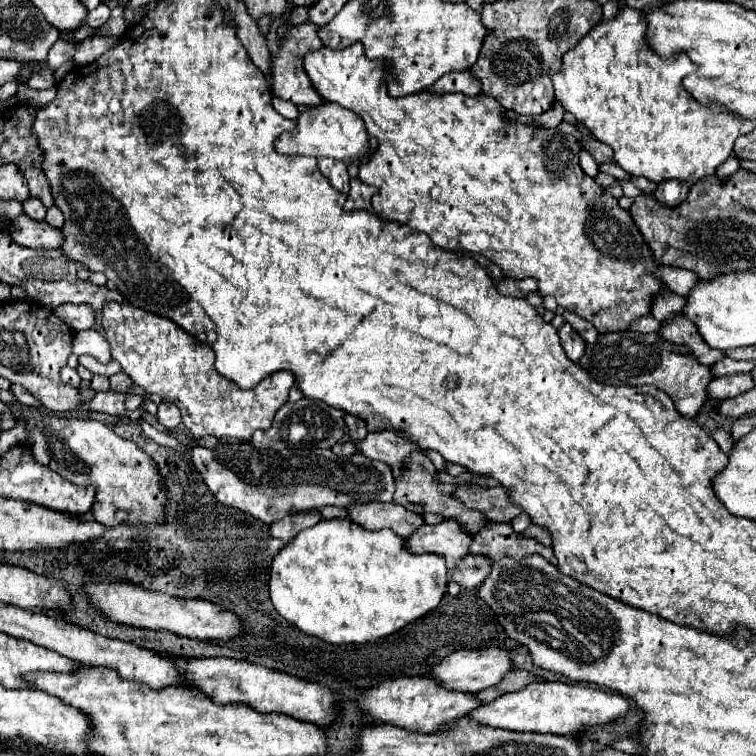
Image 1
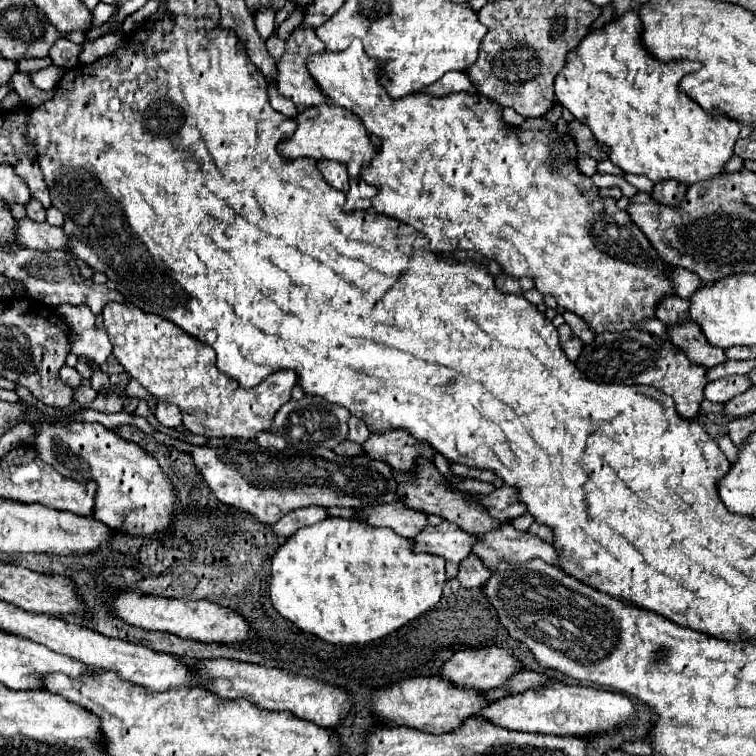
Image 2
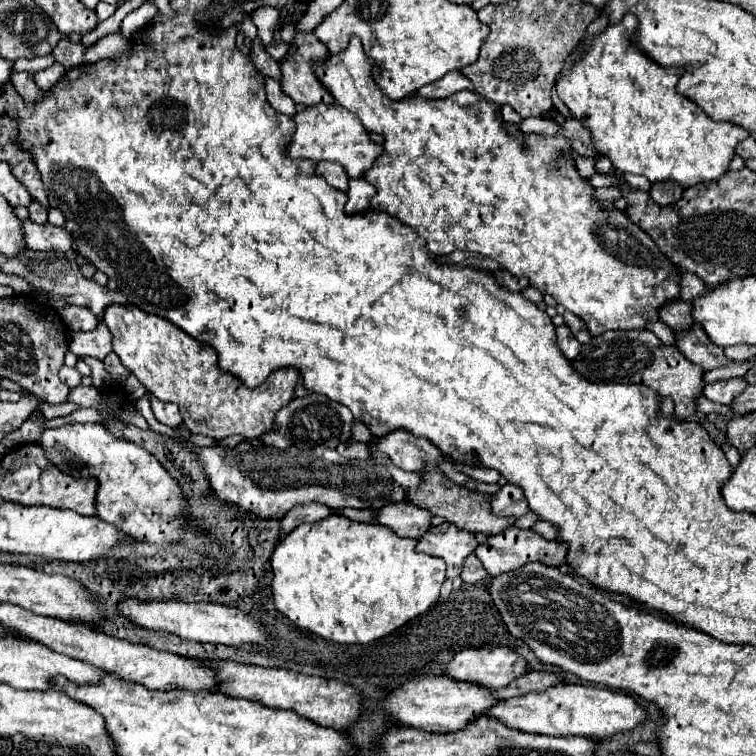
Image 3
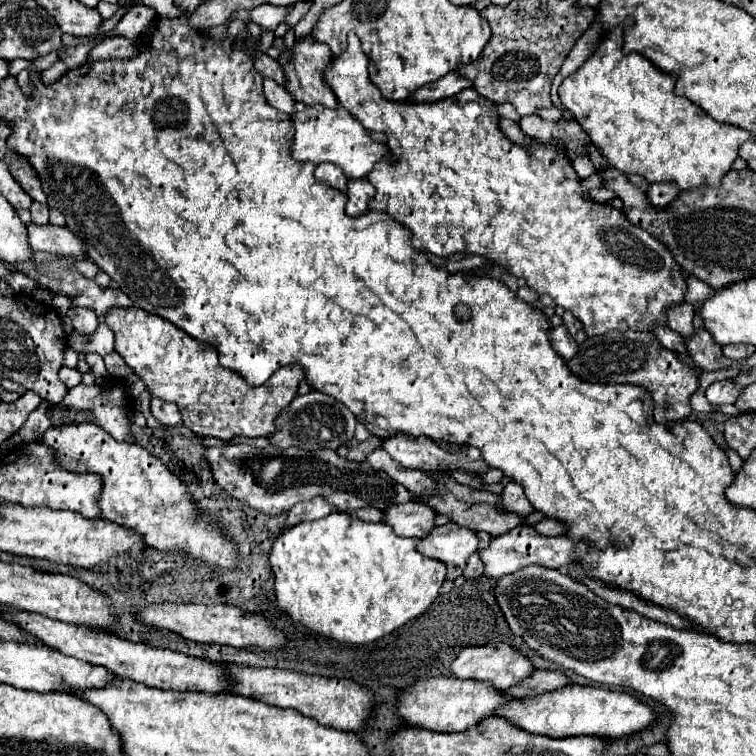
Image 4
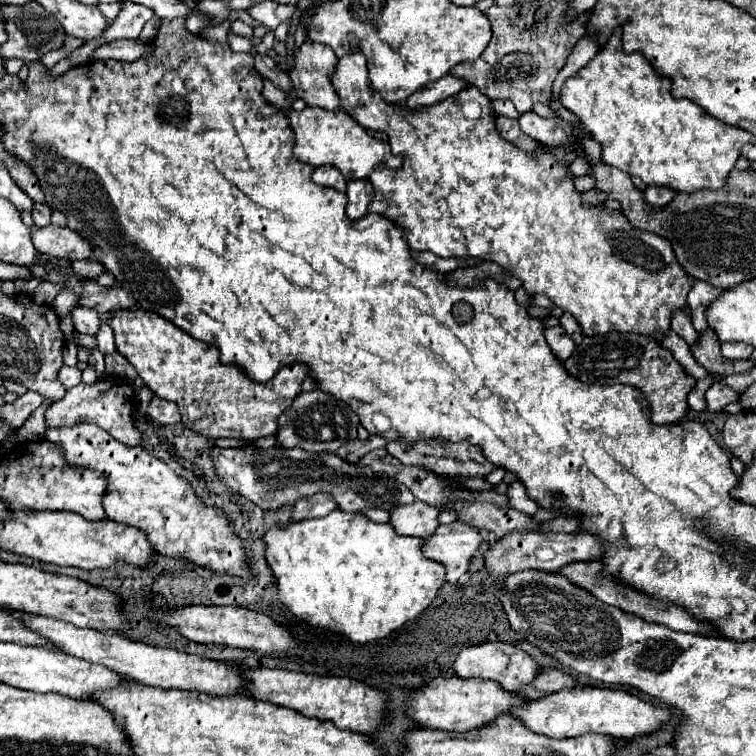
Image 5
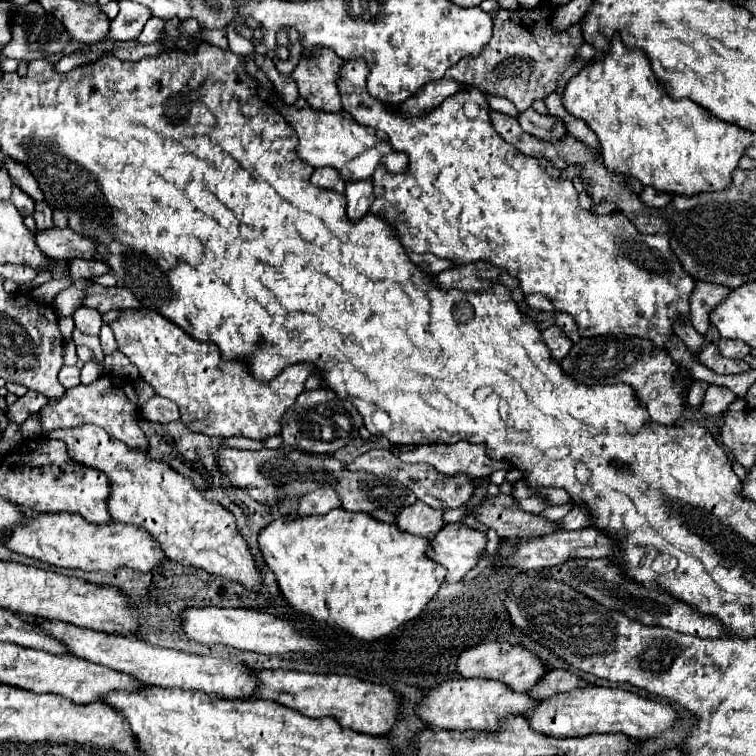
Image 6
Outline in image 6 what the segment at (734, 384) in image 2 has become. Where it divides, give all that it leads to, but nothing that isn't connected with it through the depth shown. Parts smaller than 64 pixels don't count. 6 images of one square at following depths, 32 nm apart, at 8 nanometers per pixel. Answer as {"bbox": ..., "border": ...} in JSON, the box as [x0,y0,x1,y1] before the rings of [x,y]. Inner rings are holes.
{"bbox":[700,384,736,414],"border":[[[710,384],[710,388],[706,390],[706,398],[704,398],[704,404],[702,404],[700,412],[704,412],[704,414],[722,414],[722,412],[726,412],[726,408],[734,400],[736,400],[736,394],[730,388]]]}

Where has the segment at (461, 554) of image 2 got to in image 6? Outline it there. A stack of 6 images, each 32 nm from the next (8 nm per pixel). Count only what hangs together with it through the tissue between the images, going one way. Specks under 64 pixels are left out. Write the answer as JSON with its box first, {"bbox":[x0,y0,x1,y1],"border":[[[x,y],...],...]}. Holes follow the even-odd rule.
{"bbox":[426,522,484,584],"border":[[[456,522],[440,528],[440,532],[430,540],[426,556],[448,570],[446,582],[456,584],[466,572],[470,572],[476,566],[478,556],[484,548],[484,532],[478,532],[462,522]]]}

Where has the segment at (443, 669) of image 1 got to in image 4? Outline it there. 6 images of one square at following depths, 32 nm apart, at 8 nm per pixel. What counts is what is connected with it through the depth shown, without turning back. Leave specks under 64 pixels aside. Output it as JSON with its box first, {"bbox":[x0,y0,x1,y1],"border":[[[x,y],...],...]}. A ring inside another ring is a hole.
{"bbox":[450,644,534,688],"border":[[[486,644],[478,648],[464,648],[456,660],[450,664],[450,672],[454,678],[460,680],[480,680],[480,682],[490,682],[494,688],[510,688],[524,680],[524,676],[530,676],[534,670],[532,662],[518,650],[514,650],[508,644]]]}

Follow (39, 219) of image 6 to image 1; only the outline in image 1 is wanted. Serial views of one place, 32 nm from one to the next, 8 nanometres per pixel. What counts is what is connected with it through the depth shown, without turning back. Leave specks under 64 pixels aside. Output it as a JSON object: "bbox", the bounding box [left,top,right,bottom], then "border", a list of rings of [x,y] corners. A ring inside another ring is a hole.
{"bbox":[22,196,46,220],"border":[[[30,196],[28,200],[22,202],[22,208],[24,208],[24,214],[28,214],[30,218],[36,218],[36,220],[44,220],[44,216],[46,216],[46,208],[38,198]]]}

